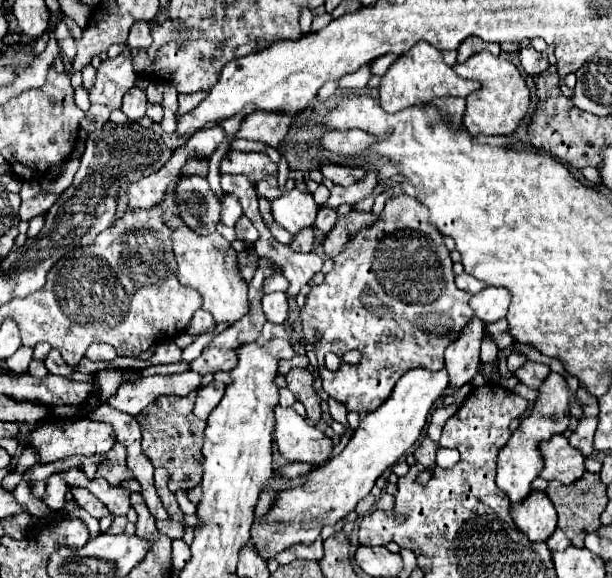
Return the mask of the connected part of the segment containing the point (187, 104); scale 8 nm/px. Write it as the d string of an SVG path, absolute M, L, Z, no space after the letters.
M198 91L193 94L179 94L177 114L184 115L195 109L199 103L207 96L207 92Z

